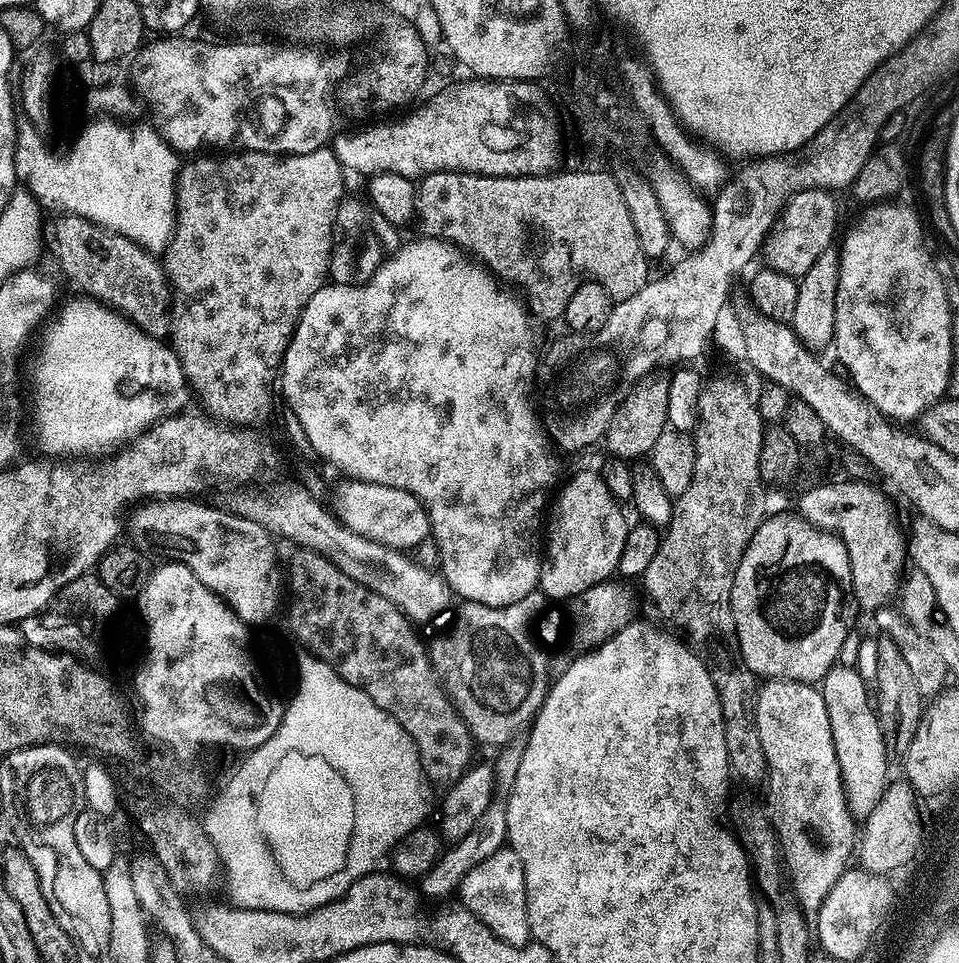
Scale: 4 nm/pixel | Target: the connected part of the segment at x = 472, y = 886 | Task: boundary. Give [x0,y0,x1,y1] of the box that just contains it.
[459,847,529,946]

